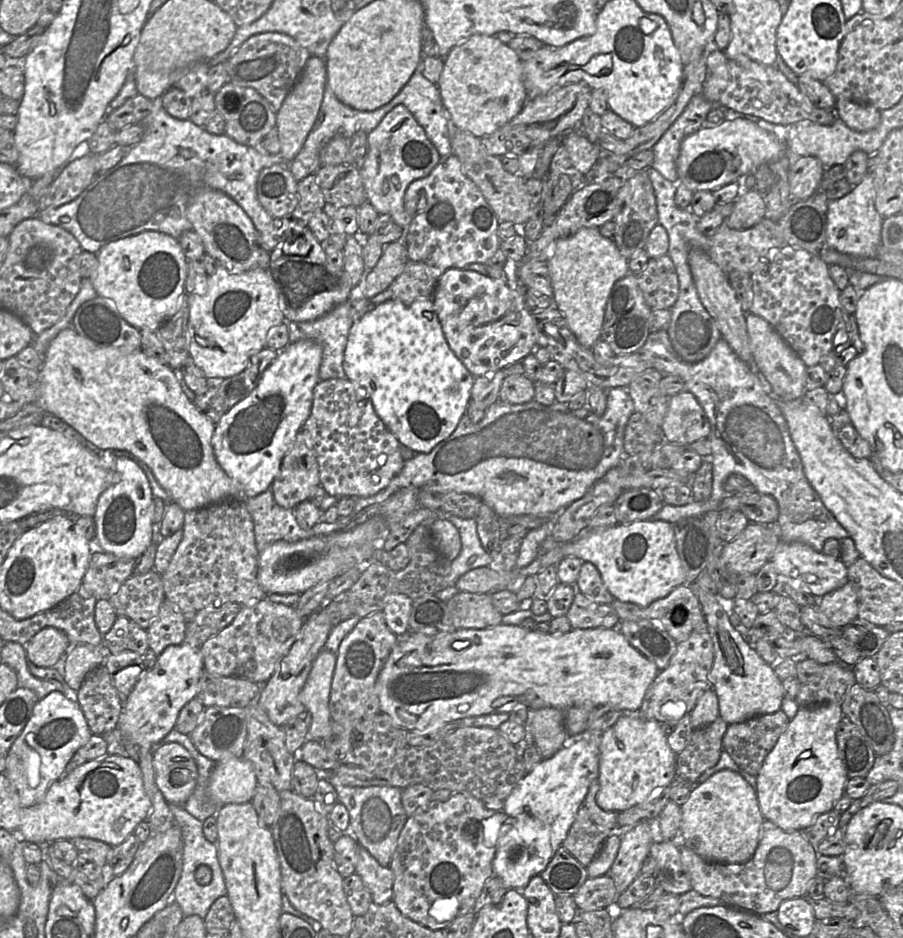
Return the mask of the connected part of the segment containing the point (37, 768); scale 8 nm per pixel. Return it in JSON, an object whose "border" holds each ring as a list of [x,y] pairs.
{"border":[[[52,691],[38,700],[26,726],[9,750],[6,769],[3,772],[16,791],[21,807],[30,807],[43,800],[49,787],[62,779],[66,765],[73,755],[88,742],[91,735],[87,721],[76,701],[68,699],[60,691]]]}

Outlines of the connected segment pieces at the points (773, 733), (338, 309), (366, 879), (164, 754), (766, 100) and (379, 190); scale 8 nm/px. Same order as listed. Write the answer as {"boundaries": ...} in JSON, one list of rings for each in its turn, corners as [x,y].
{"boundaries":[[[[778,710],[729,724],[722,738],[722,749],[742,770],[756,777],[790,721],[783,711]]],[[[351,300],[335,306],[327,314],[308,322],[287,322],[289,341],[311,340],[322,347],[319,379],[346,378],[344,352],[354,323]]],[[[358,846],[357,865],[358,874],[367,890],[372,902],[383,905],[393,898],[393,872],[390,867],[381,866],[377,860],[362,846]]],[[[178,743],[154,748],[155,783],[169,805],[184,805],[197,785],[198,769],[189,751]]],[[[745,55],[728,59],[708,74],[702,87],[703,96],[748,118],[760,118],[776,125],[791,125],[810,120],[821,125],[831,125],[836,115],[833,110],[815,107],[776,66],[767,66],[750,60]]],[[[403,104],[395,106],[368,134],[368,151],[359,166],[367,200],[379,215],[390,215],[407,229],[412,216],[404,207],[406,190],[413,181],[428,176],[440,161],[441,155],[409,109]]]]}

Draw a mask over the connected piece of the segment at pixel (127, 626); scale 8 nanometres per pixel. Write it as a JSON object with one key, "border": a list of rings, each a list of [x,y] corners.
{"border":[[[117,616],[111,629],[103,636],[103,645],[110,654],[128,650],[143,656],[148,649],[147,630],[125,617]]]}

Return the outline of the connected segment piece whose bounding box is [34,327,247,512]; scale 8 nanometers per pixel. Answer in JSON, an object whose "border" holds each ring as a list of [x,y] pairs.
{"border":[[[70,327],[59,332],[51,341],[43,358],[43,364],[39,369],[39,373],[40,395],[34,402],[36,405],[44,409],[46,413],[50,413],[64,420],[98,448],[127,451],[144,462],[150,468],[159,484],[168,492],[171,501],[177,503],[184,512],[187,510],[199,509],[223,500],[247,498],[243,496],[241,487],[227,475],[215,458],[211,443],[215,430],[214,422],[189,400],[180,387],[173,369],[167,364],[162,364],[154,357],[147,356],[141,350],[132,353],[122,353],[116,348],[97,346],[79,335],[77,331]]]}

